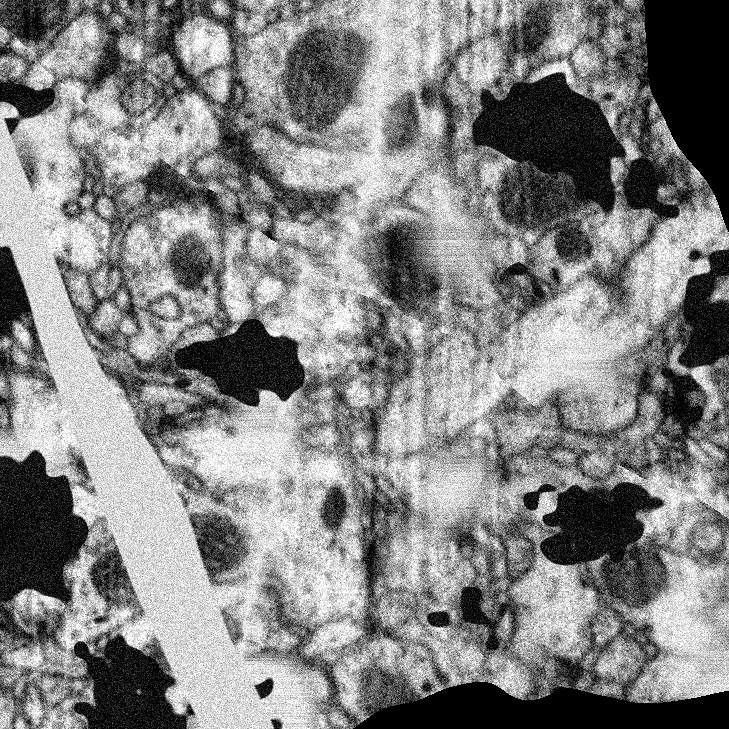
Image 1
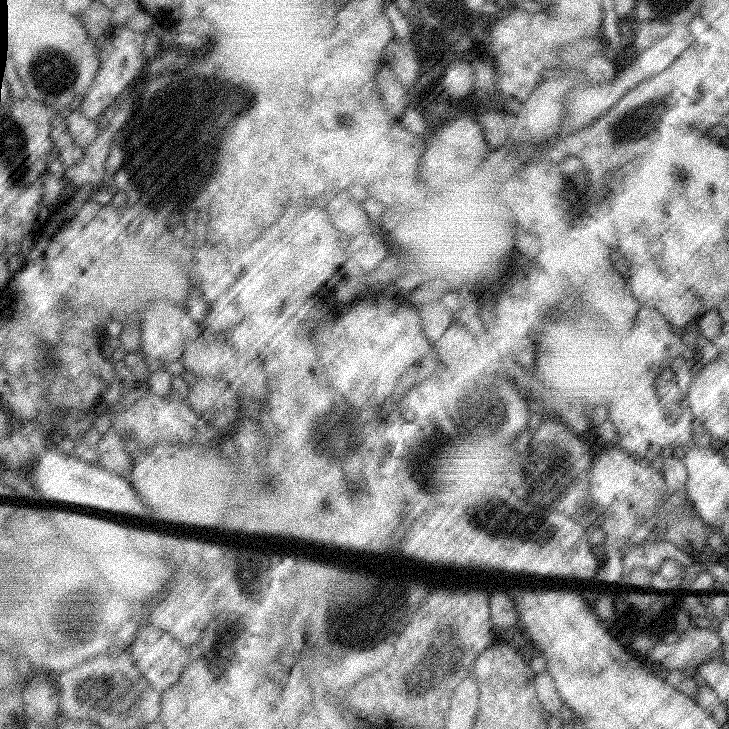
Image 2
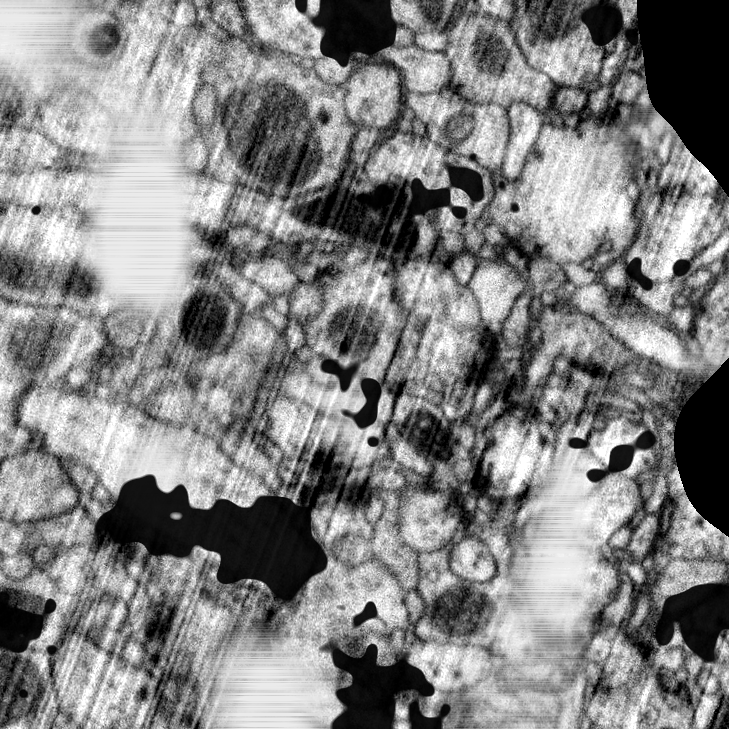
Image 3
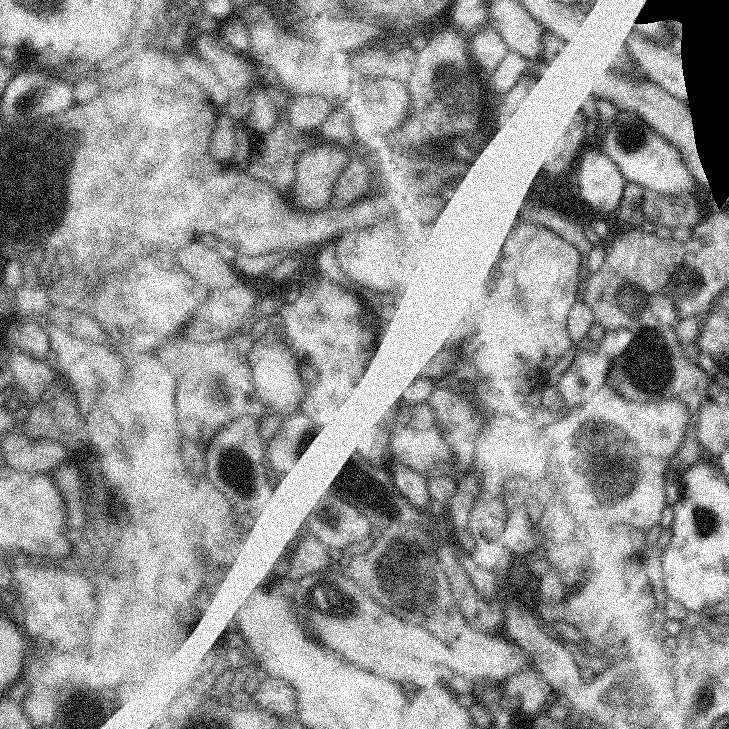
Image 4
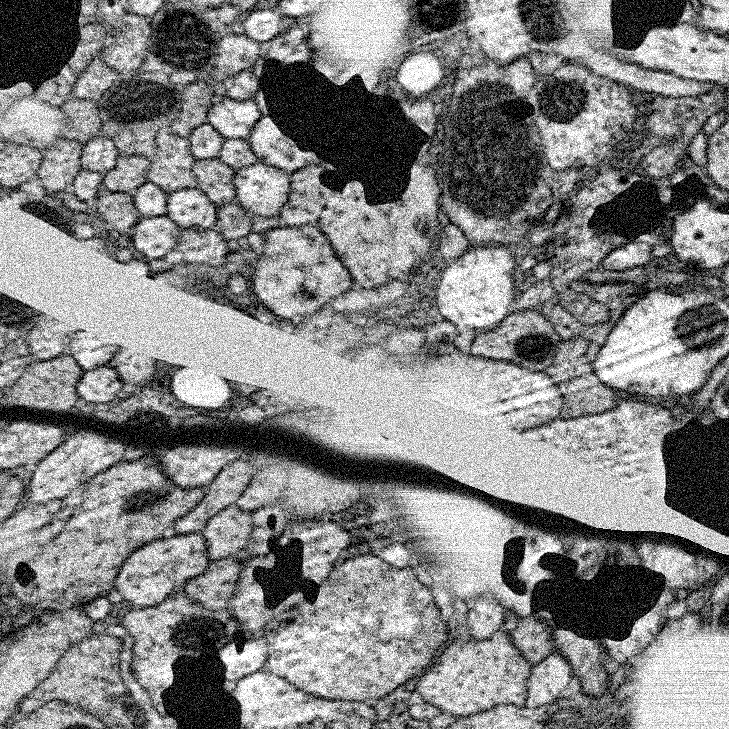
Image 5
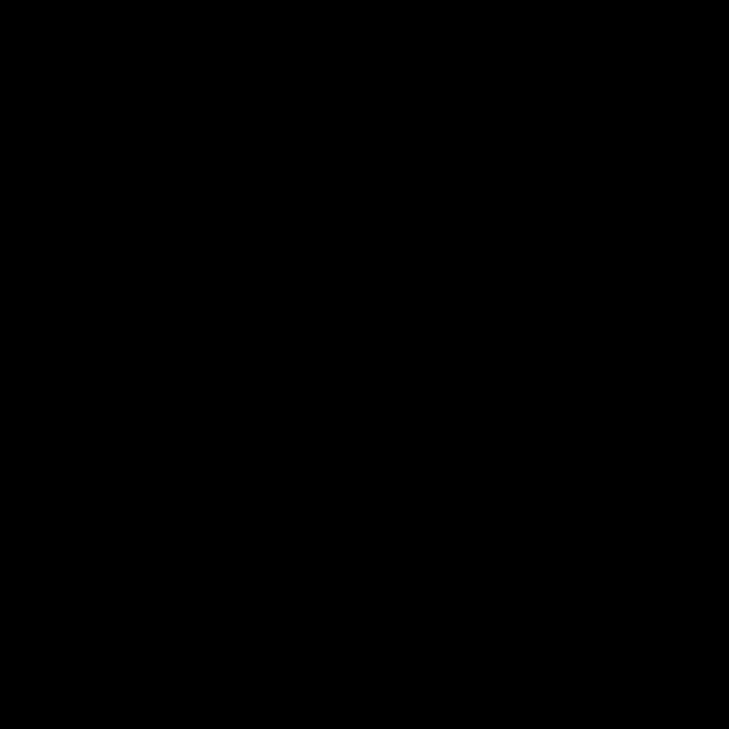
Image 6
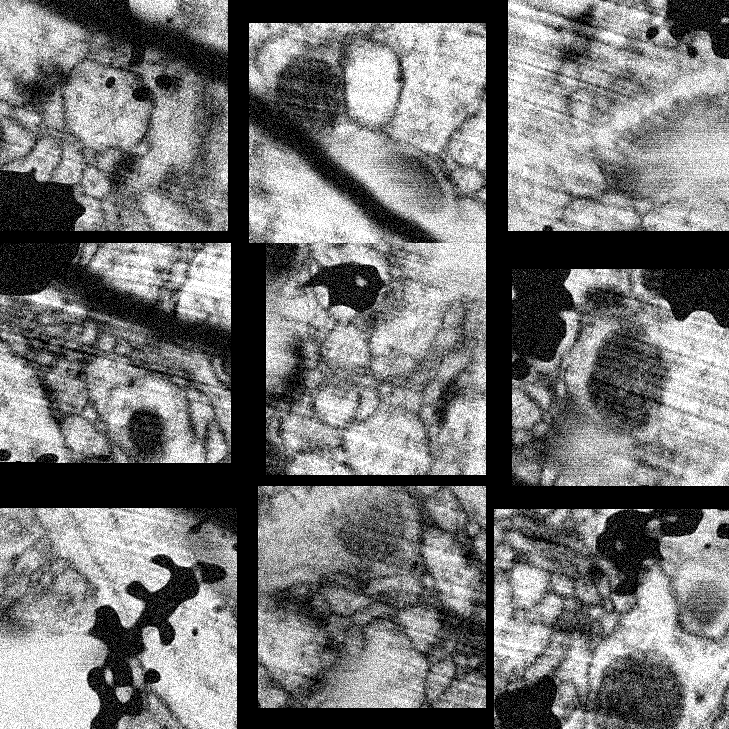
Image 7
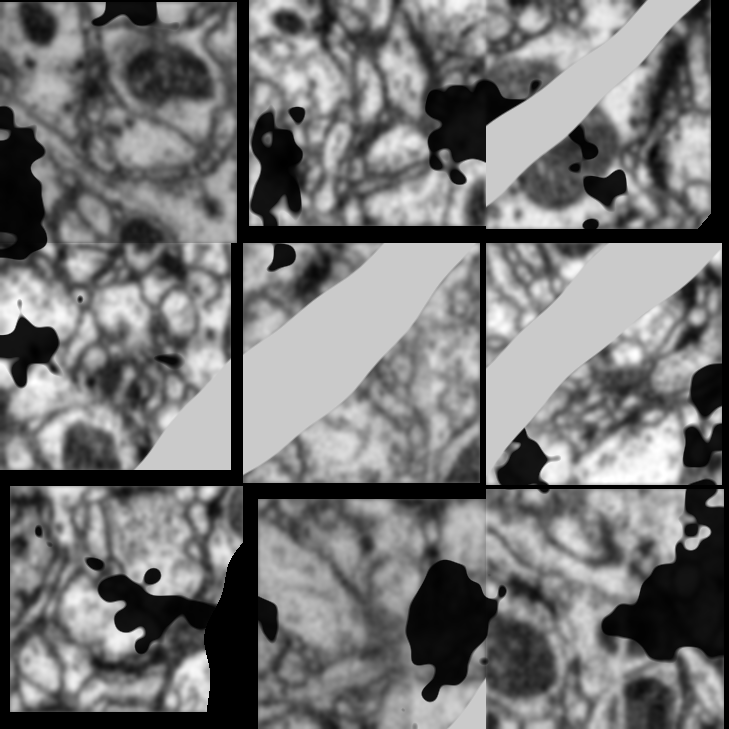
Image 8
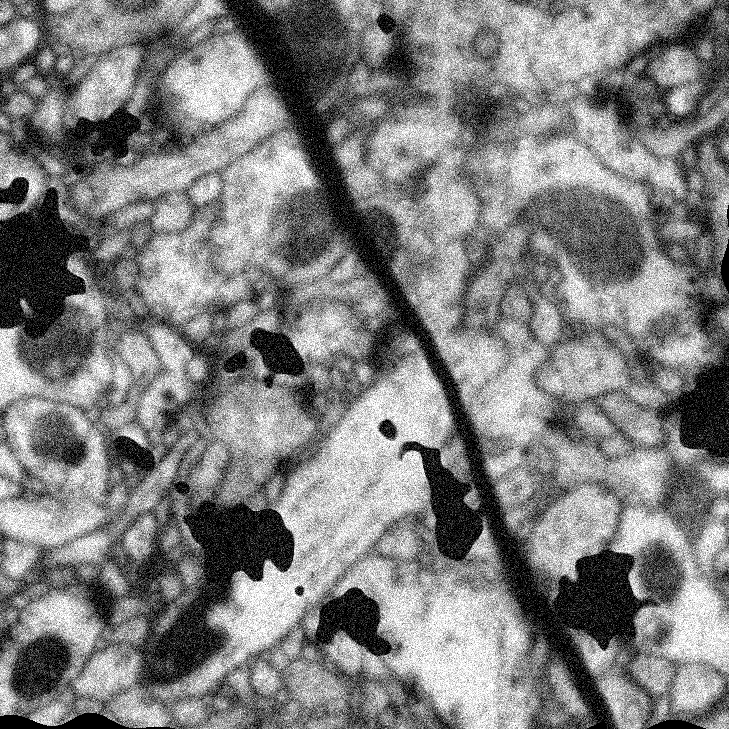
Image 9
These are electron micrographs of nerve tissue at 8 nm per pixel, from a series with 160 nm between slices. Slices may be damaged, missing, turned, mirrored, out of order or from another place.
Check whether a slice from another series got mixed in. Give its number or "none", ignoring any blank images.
5

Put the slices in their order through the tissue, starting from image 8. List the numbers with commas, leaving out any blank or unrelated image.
8, 1, 3, 9, 7, 4, 2

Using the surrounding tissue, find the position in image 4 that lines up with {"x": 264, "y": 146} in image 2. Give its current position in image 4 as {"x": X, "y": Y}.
{"x": 108, "y": 185}

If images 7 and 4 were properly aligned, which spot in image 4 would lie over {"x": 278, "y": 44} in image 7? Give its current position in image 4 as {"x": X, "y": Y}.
{"x": 182, "y": 336}

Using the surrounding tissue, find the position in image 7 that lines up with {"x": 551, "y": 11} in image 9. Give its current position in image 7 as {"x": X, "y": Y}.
{"x": 644, "y": 341}

